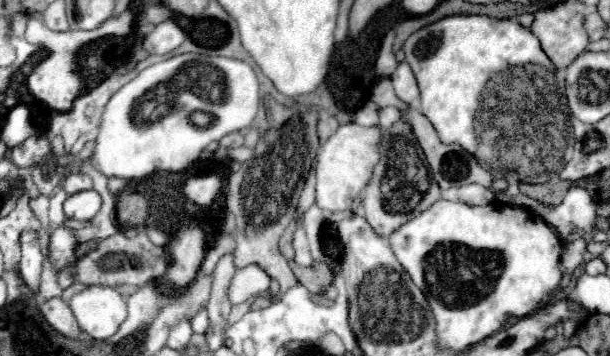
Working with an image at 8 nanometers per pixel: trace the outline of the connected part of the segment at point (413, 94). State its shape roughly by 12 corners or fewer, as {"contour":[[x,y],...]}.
{"contour":[[406,61],[398,63],[394,91],[408,105],[420,99],[416,77]]}

